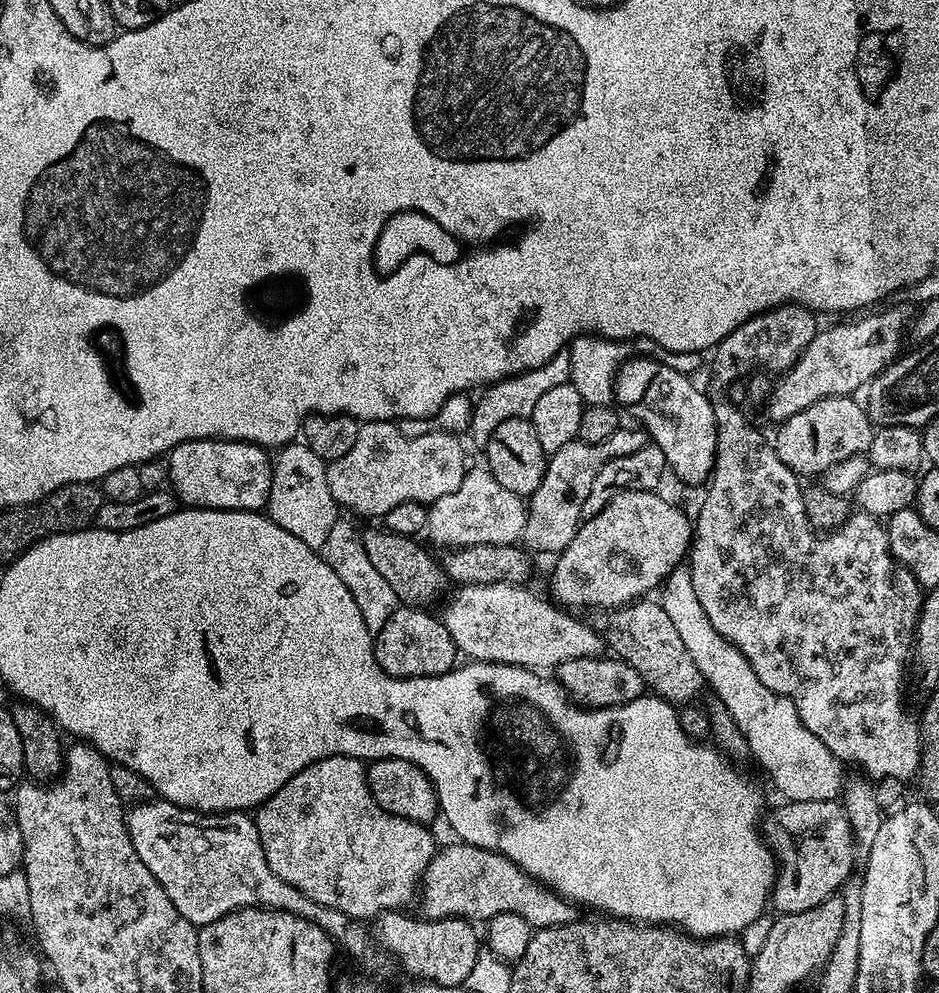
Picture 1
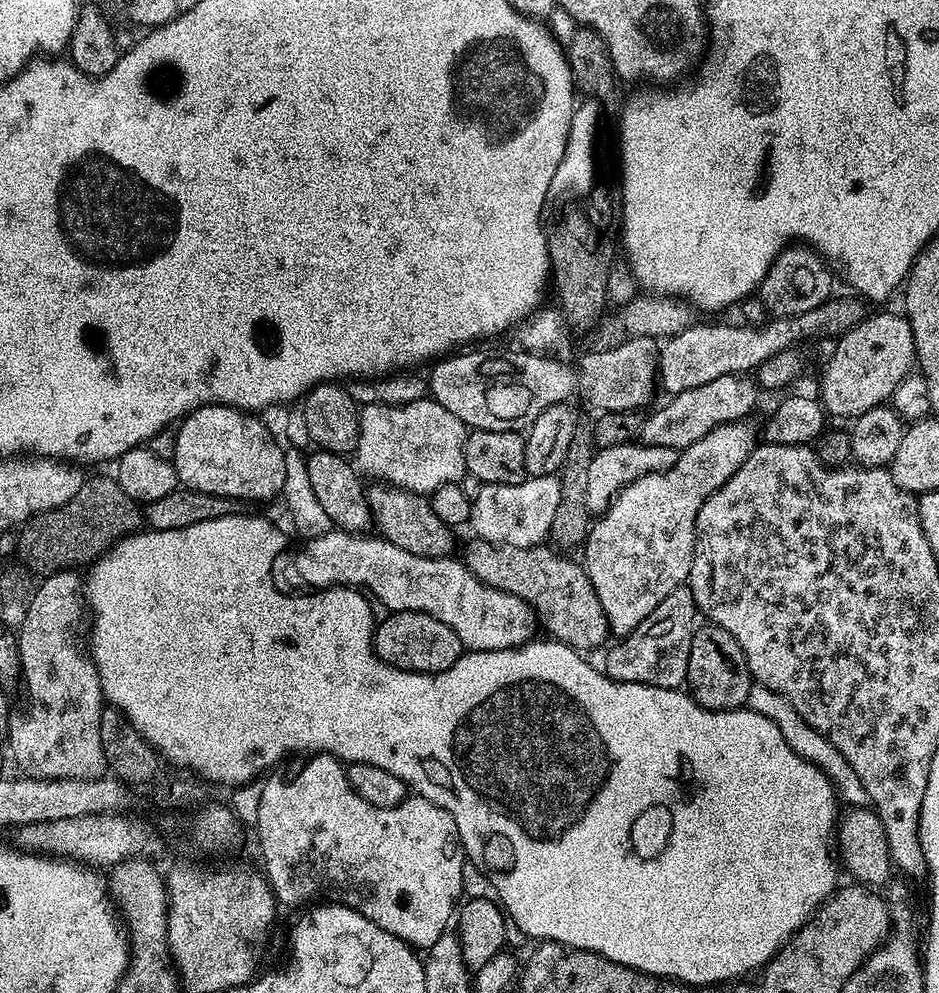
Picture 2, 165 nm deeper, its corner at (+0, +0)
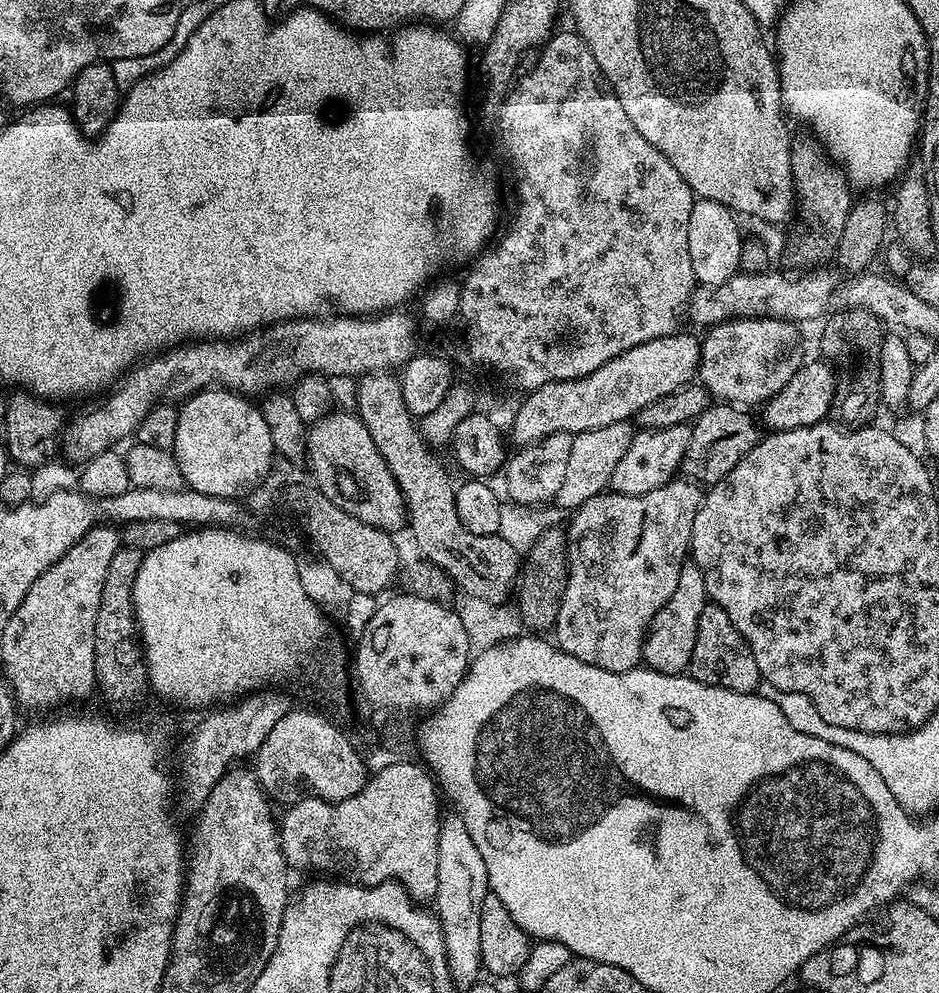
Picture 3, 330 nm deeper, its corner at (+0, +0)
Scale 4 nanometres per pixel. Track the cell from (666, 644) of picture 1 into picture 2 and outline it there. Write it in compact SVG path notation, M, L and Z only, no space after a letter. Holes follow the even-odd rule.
M472 538L464 548L462 563L483 584L522 598L522 602L532 607L538 617L539 627L543 631L545 628L551 639L575 648L581 654L588 654L591 648L603 649L609 643L610 629L588 571L583 563L576 561L575 564L574 561L559 556L560 552L555 547L548 547L536 544L533 548L523 548Z

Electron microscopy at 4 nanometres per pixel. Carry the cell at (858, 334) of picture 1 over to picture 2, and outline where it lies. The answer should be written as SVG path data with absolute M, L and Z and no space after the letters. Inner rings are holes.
M752 418L735 420L710 430L706 438L698 438L698 442L683 449L670 470L646 474L633 484L621 488L609 508L591 521L582 544L582 563L598 594L598 602L602 602L602 610L606 614L613 637L629 636L668 595L685 587L696 545L698 510L702 510L710 494L717 492L758 446L758 424L754 421Z

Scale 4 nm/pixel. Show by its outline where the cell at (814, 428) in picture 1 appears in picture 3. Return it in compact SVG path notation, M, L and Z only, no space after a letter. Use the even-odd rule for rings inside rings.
M712 402L697 420L691 421L690 446L686 446L686 458L682 458L680 472L687 479L701 485L717 484L762 439L761 425L752 421L751 411L732 402Z

